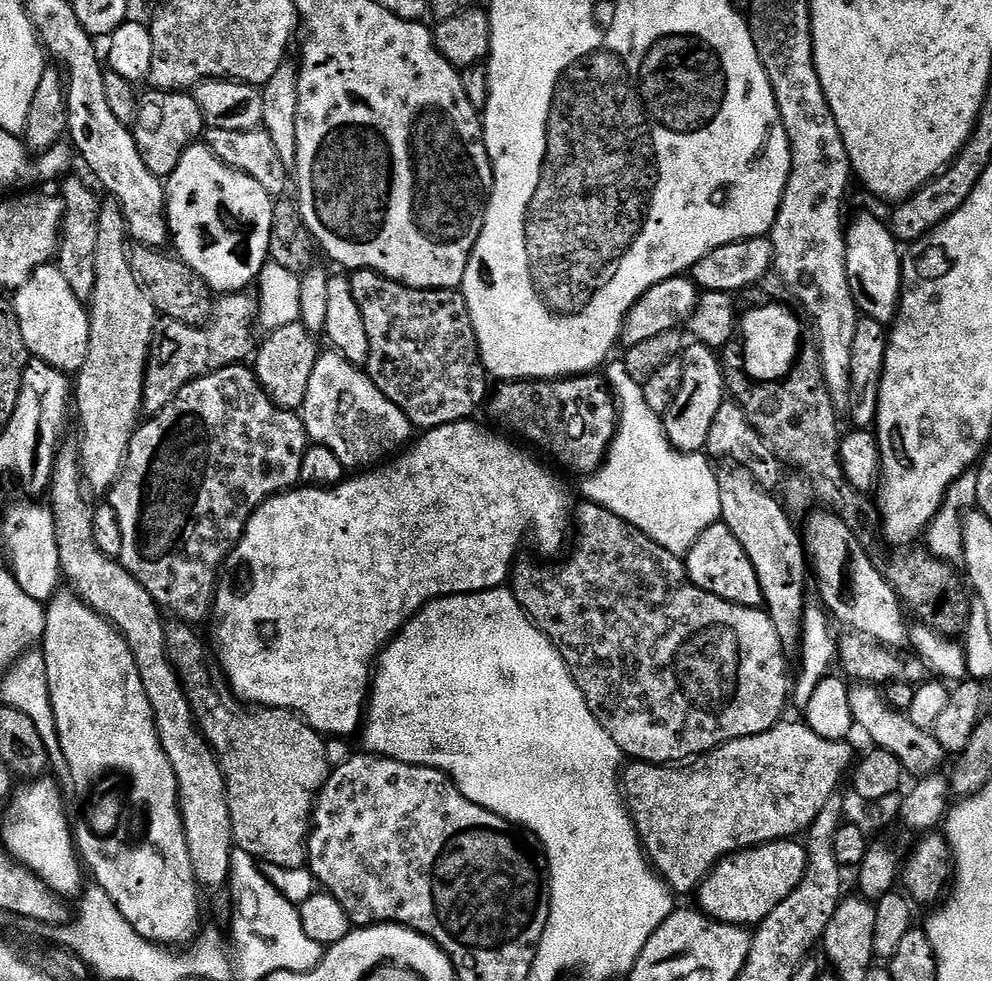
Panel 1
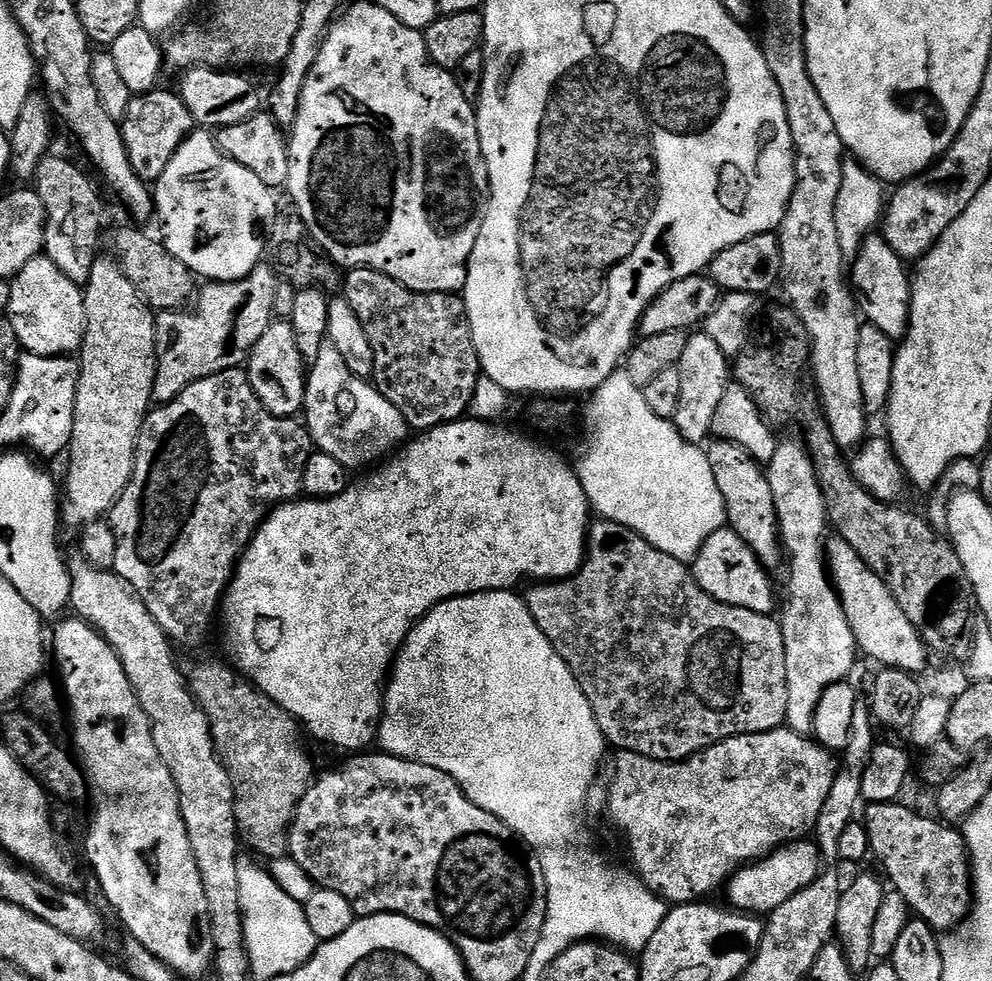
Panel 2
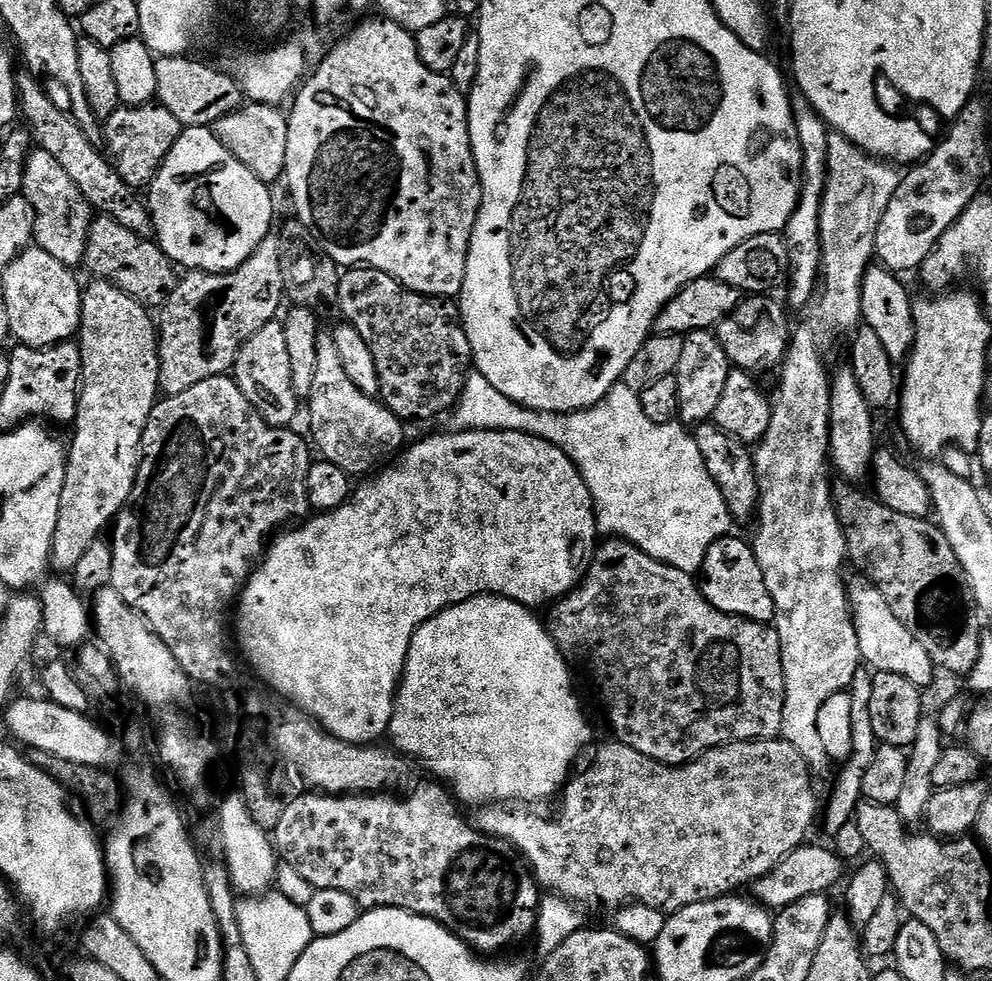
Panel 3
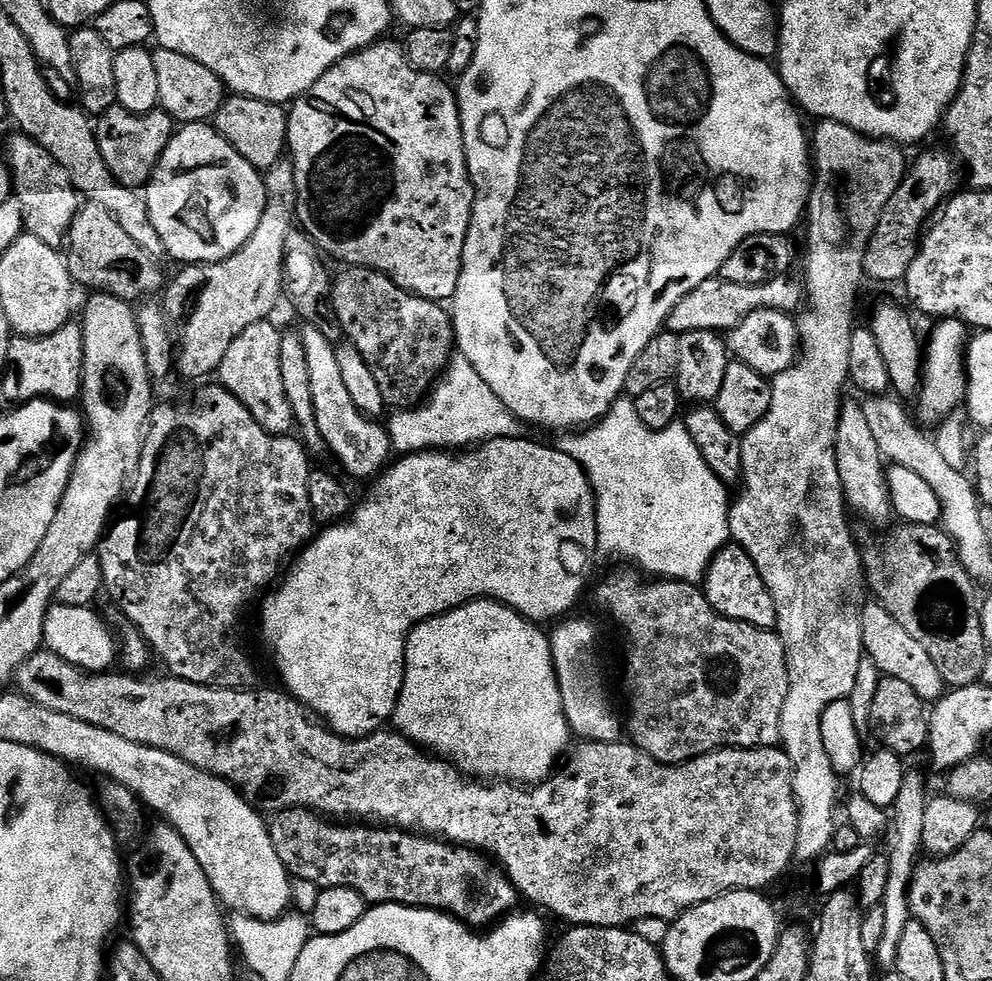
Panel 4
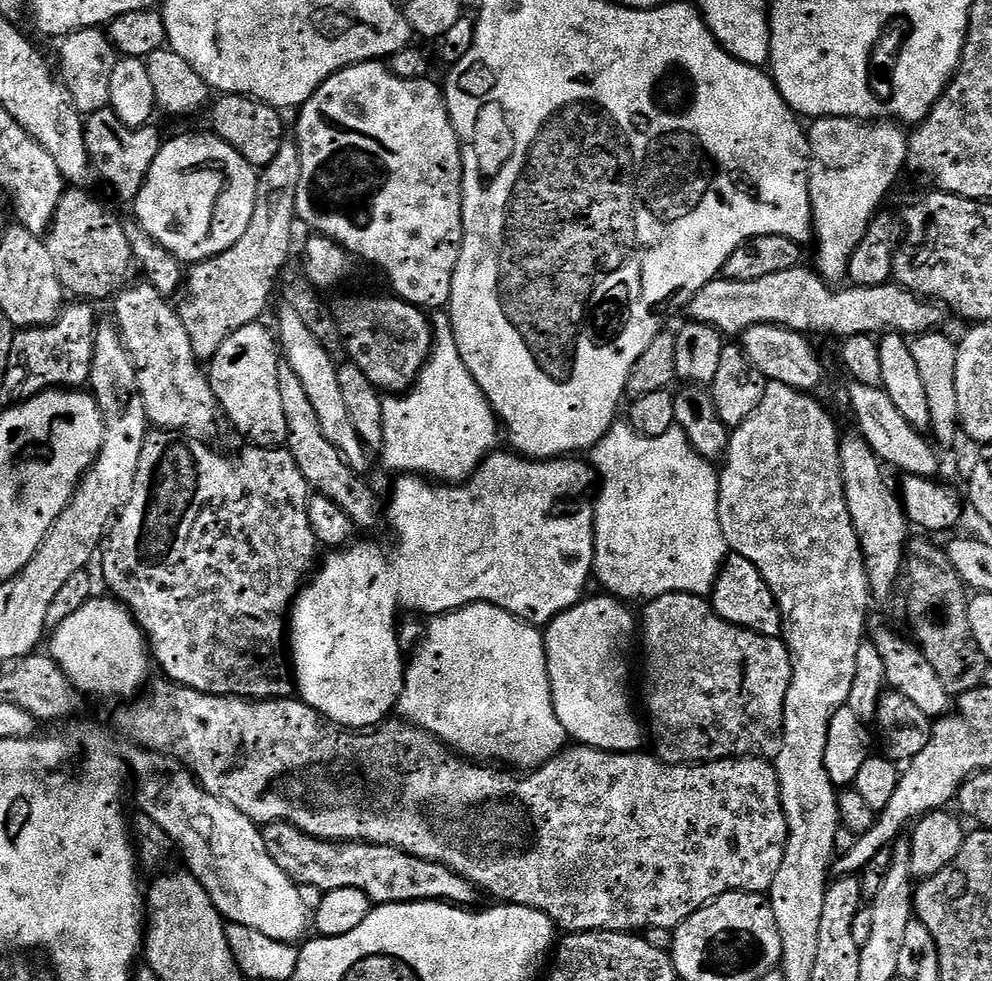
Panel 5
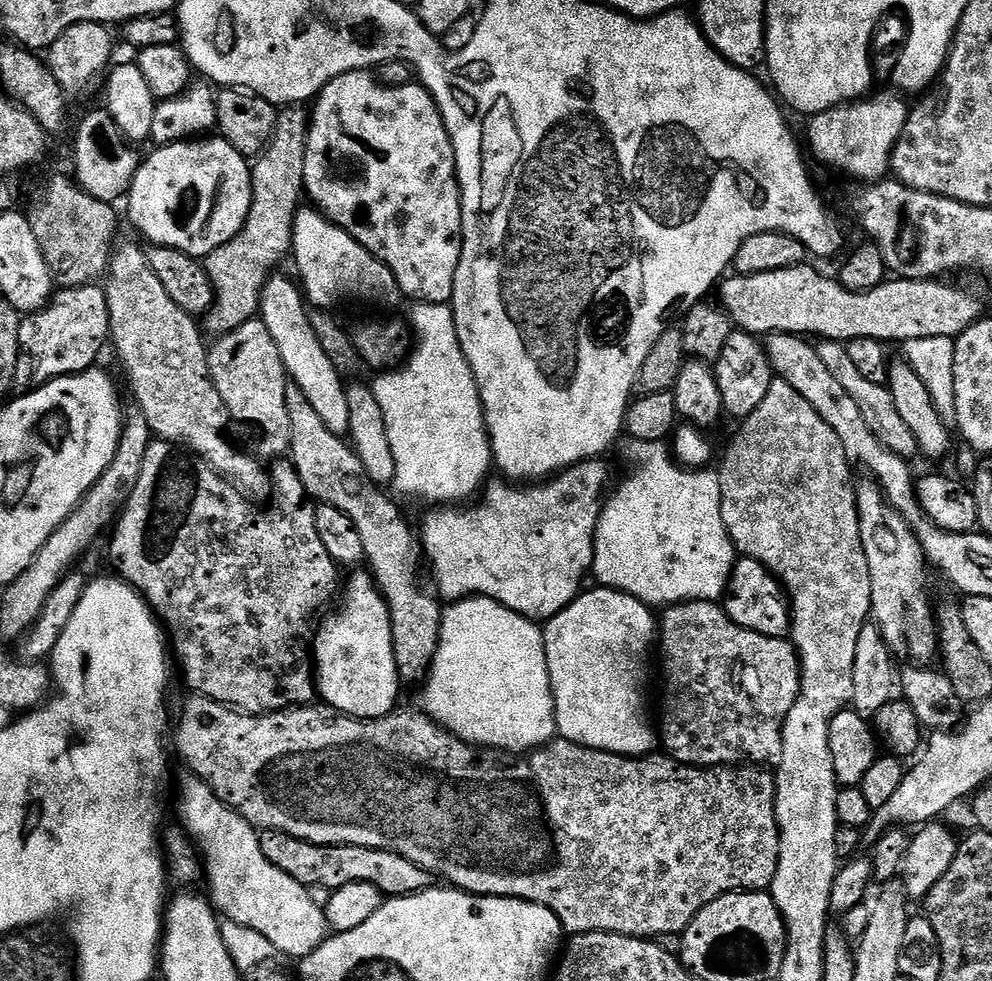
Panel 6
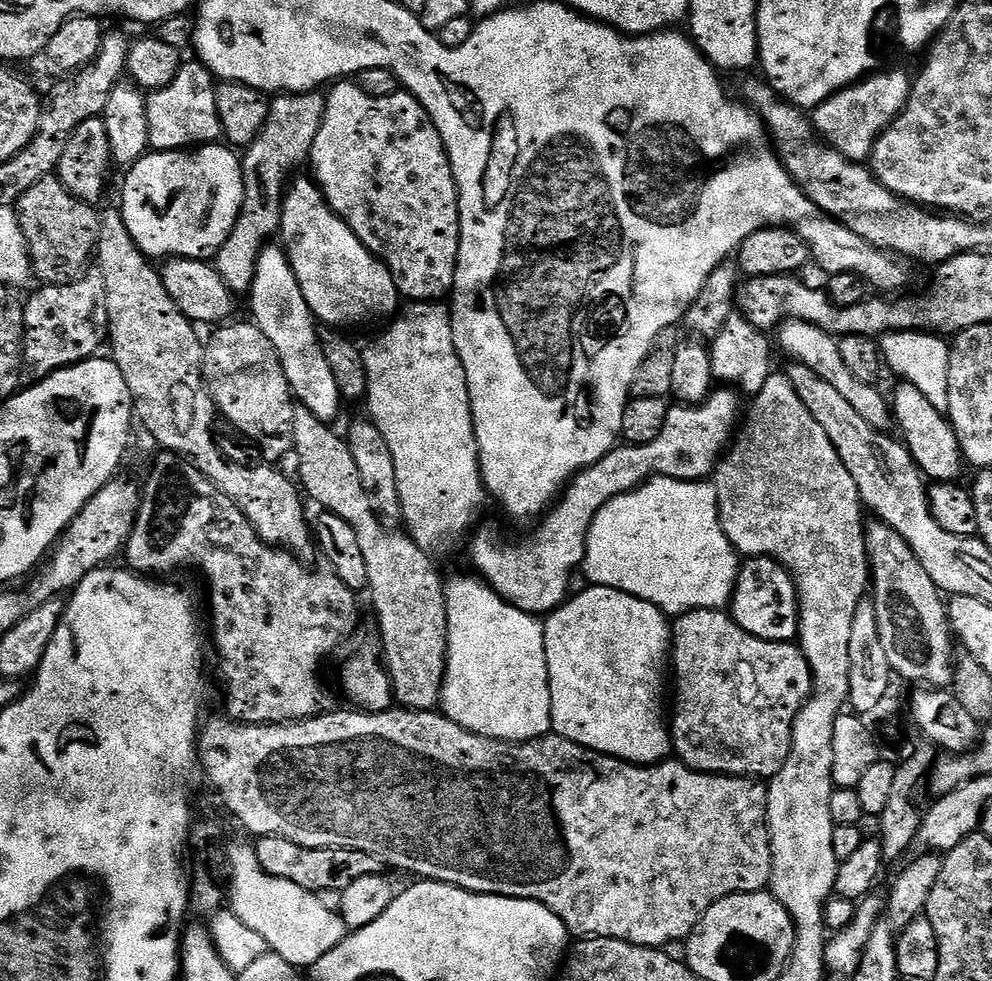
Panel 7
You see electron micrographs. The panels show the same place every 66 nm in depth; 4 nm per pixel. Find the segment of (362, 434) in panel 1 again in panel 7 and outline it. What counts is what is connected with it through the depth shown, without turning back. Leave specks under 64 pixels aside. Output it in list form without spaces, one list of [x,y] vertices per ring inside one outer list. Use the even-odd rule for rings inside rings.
[[[265,246],[256,260],[256,273],[250,289],[251,319],[260,327],[262,334],[270,338],[282,362],[288,385],[292,387],[293,397],[319,420],[335,421],[342,397],[338,382],[334,382],[334,374],[326,363],[326,354],[322,354],[318,321],[312,315],[310,306],[306,306],[306,298],[302,298],[302,286],[298,286],[298,278],[294,278],[294,270],[283,247],[272,247]]]

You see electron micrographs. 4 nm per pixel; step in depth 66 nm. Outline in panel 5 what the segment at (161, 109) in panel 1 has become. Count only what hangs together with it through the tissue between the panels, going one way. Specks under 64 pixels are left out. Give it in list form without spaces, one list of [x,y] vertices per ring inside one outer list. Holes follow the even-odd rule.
[[[110,106],[98,110],[84,121],[86,150],[90,154],[95,175],[99,179],[101,176],[122,199],[128,202],[135,201],[150,174],[150,166],[154,166],[154,158],[158,158],[160,153],[162,135],[160,136],[158,129],[152,127],[126,126],[126,122],[117,118]]]

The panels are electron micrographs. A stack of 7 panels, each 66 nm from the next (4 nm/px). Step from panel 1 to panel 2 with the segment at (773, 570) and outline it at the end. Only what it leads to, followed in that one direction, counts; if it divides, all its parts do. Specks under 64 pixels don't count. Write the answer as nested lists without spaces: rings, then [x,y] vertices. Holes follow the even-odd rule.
[[[713,439],[707,445],[706,451],[710,458],[710,470],[714,470],[714,482],[718,482],[718,490],[722,494],[727,527],[732,528],[734,534],[738,534],[738,538],[742,538],[742,542],[746,542],[746,546],[750,546],[750,550],[754,550],[754,554],[765,568],[775,570],[779,564],[781,567],[780,527],[778,527],[778,516],[774,510],[773,491],[770,490],[767,471],[746,449],[729,440]]]

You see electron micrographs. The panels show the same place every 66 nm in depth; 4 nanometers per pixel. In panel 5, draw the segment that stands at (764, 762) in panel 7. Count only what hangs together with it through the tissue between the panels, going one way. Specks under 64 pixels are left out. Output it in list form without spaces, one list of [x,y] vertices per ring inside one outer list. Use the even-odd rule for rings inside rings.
[[[671,592],[671,593],[670,593],[670,594],[662,594],[662,595],[661,595],[661,596],[658,596],[658,597],[656,597],[656,599],[654,599],[654,600],[649,600],[649,601],[647,601],[647,603],[645,603],[645,604],[644,604],[644,605],[643,605],[643,608],[644,608],[644,620],[643,620],[643,616],[642,616],[642,636],[643,636],[643,632],[644,632],[644,700],[645,700],[645,702],[646,702],[646,703],[648,703],[648,724],[647,724],[647,720],[646,720],[646,732],[647,732],[647,735],[648,735],[648,736],[649,736],[649,737],[650,737],[650,744],[651,744],[651,740],[652,740],[652,748],[653,748],[653,749],[652,749],[652,748],[651,748],[651,751],[652,751],[652,752],[653,752],[653,753],[655,753],[655,755],[656,755],[656,756],[657,756],[657,757],[659,757],[659,759],[661,759],[661,760],[663,760],[663,761],[664,761],[664,763],[665,763],[665,764],[690,764],[690,765],[694,765],[694,764],[706,764],[706,763],[708,763],[708,761],[710,761],[710,760],[731,760],[731,759],[733,759],[733,758],[735,758],[735,757],[738,757],[738,756],[758,756],[758,757],[761,757],[761,758],[775,758],[775,757],[777,757],[777,756],[779,756],[779,755],[780,755],[780,737],[781,737],[781,736],[783,736],[783,735],[784,735],[784,703],[785,703],[785,702],[786,702],[786,694],[787,694],[787,693],[788,693],[788,691],[789,691],[789,690],[790,690],[790,682],[791,682],[791,681],[792,681],[792,659],[791,659],[791,658],[790,658],[790,654],[789,654],[789,653],[788,653],[788,647],[787,647],[787,646],[786,646],[786,645],[785,645],[785,644],[784,644],[784,642],[783,642],[783,639],[780,639],[780,638],[777,638],[777,637],[775,637],[775,636],[763,636],[763,635],[762,635],[762,634],[758,634],[758,633],[757,633],[757,632],[752,632],[752,631],[750,631],[750,630],[749,630],[749,629],[748,629],[748,628],[739,628],[739,627],[738,627],[738,625],[737,625],[737,624],[731,624],[731,623],[730,623],[730,622],[726,622],[726,621],[725,621],[725,620],[723,620],[723,618],[722,618],[722,617],[721,617],[721,616],[720,616],[720,615],[719,615],[719,614],[717,614],[717,612],[715,612],[715,610],[713,610],[713,609],[712,609],[712,605],[711,605],[711,603],[709,603],[709,601],[708,601],[708,600],[707,600],[707,599],[705,599],[705,597],[703,597],[703,596],[695,596],[695,595],[694,595],[694,594],[686,594],[686,593],[685,593],[685,592]]]

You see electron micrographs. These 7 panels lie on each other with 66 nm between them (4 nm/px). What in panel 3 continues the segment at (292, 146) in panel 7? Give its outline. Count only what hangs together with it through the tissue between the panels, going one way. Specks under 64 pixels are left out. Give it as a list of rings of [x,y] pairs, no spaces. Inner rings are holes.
[[[268,235],[264,241],[258,246],[258,250],[250,258],[246,258],[246,262],[242,262],[242,266],[238,266],[229,272],[197,272],[195,270],[187,273],[188,277],[181,279],[177,283],[176,288],[170,294],[170,298],[159,309],[158,315],[158,343],[160,346],[160,390],[161,393],[169,396],[177,396],[182,394],[182,390],[190,390],[190,386],[198,386],[198,382],[206,382],[206,378],[214,378],[231,373],[236,366],[236,359],[242,347],[250,337],[258,330],[262,330],[262,326],[266,326],[271,320],[277,319],[276,311],[280,308],[280,303],[286,300],[284,290],[284,279],[282,278],[282,266],[280,265],[280,242],[275,235]]]

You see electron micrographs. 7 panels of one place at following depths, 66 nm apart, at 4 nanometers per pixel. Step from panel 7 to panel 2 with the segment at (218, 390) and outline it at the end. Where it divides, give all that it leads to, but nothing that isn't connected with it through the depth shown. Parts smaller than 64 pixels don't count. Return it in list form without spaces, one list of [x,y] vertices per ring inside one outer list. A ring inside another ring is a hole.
[[[277,319],[266,330],[266,334],[258,338],[252,351],[248,353],[246,371],[254,394],[258,394],[262,406],[266,406],[270,414],[289,418],[301,415],[306,387],[306,361],[298,350],[298,344],[294,342],[294,332],[287,319]]]

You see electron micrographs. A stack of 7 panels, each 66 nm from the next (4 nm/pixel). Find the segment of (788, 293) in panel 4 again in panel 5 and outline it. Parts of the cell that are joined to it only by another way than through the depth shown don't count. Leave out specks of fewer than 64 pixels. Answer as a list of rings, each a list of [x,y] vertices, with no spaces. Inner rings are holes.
[[[804,267],[782,270],[754,282],[734,282],[723,278],[711,280],[692,296],[687,315],[692,315],[689,317],[695,323],[709,324],[728,338],[739,337],[755,324],[777,324],[805,334],[829,332],[837,338],[858,334],[899,334],[915,338],[939,329],[946,315],[941,305],[914,295],[901,284],[889,282],[865,288],[840,288],[844,286],[833,286],[819,272]]]

